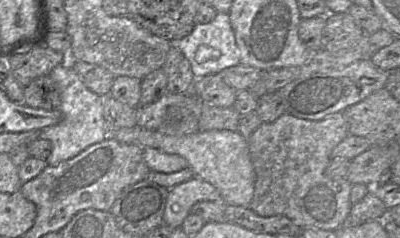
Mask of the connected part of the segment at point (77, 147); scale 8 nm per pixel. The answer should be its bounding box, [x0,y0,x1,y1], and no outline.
[40,61,108,166]

